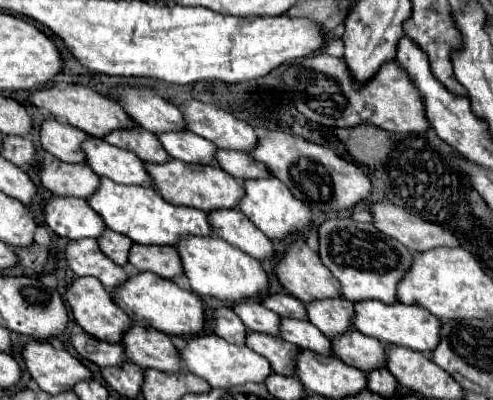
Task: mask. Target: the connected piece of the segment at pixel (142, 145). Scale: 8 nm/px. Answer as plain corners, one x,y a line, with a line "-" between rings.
142,127
116,129
116,131
110,131
104,139
110,145
116,145
116,147
122,147
122,149
136,153
142,161
164,163
170,159
168,153
162,151
162,145
156,141
156,135
150,131
144,131

